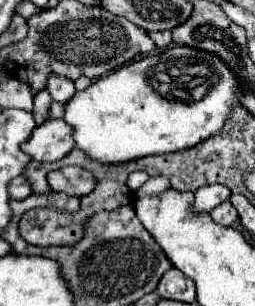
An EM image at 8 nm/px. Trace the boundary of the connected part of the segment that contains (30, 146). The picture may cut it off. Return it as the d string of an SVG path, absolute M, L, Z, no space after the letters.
M47 120L33 130L31 138L21 144L21 150L33 160L55 162L73 150L71 126L61 120Z

